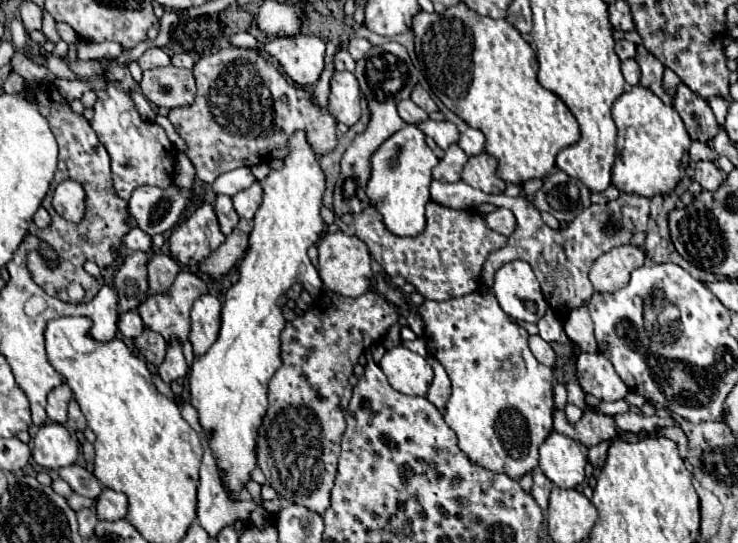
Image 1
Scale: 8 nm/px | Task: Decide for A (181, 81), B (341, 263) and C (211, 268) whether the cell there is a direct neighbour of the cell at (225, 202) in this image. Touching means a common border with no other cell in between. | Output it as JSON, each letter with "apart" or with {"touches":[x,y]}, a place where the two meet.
{"A":"apart","B":"apart","C":{"touches":[233,227]}}

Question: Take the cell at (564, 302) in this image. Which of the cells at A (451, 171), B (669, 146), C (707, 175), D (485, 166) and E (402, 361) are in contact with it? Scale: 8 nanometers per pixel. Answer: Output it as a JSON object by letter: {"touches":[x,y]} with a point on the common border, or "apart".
{"A":{"touches":[446,182]},"B":{"touches":[636,194]},"C":"apart","D":{"touches":[479,188]},"E":"apart"}

